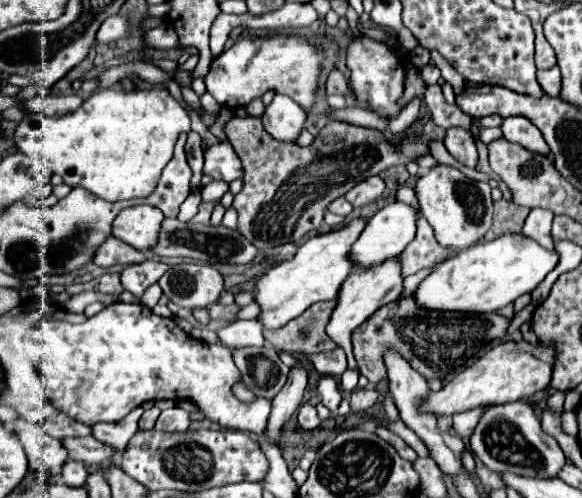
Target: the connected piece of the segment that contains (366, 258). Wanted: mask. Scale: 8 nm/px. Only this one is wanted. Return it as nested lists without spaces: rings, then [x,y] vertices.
[[[392,202],[386,204],[382,210],[378,210],[366,224],[364,232],[360,234],[360,238],[356,240],[356,244],[352,246],[352,260],[356,266],[364,266],[368,268],[374,264],[382,264],[388,258],[398,256],[400,252],[404,252],[404,248],[414,240],[416,236],[416,220],[418,220],[418,210],[402,204],[402,202]]]

